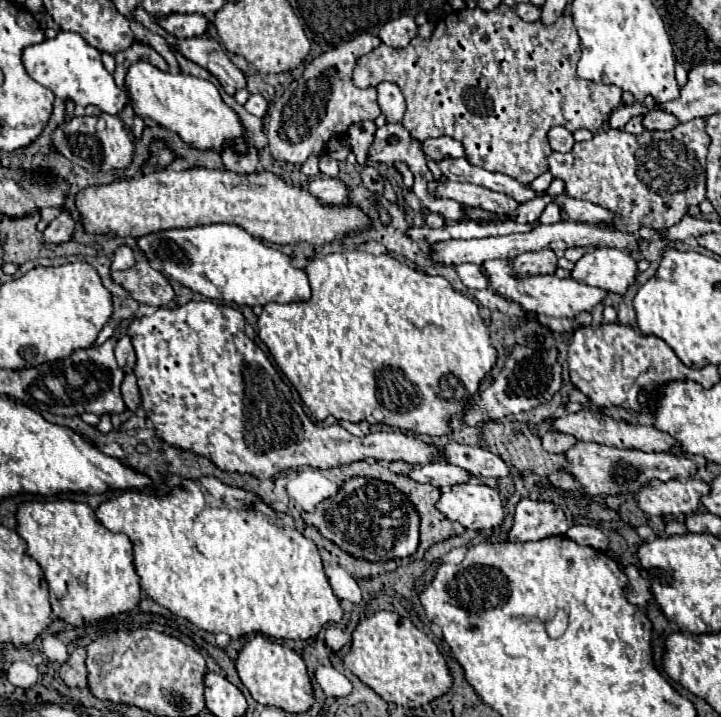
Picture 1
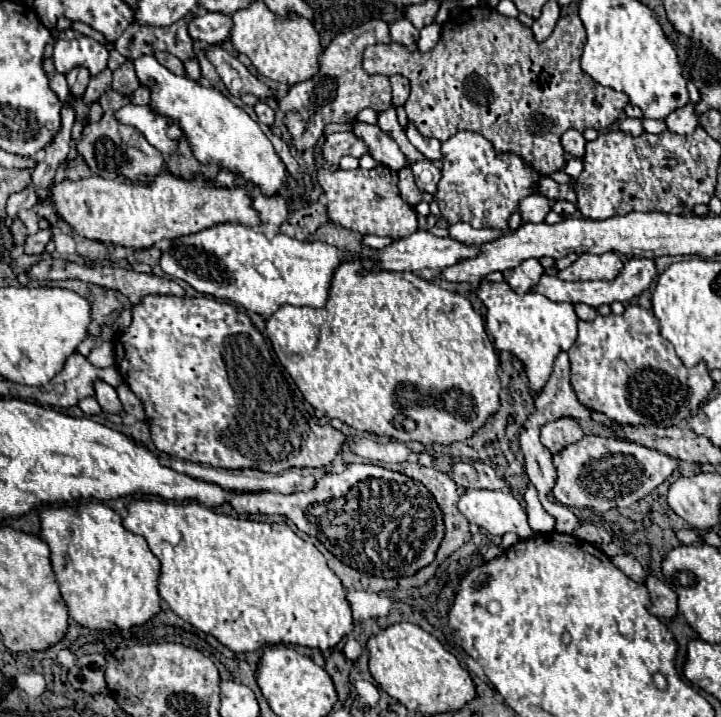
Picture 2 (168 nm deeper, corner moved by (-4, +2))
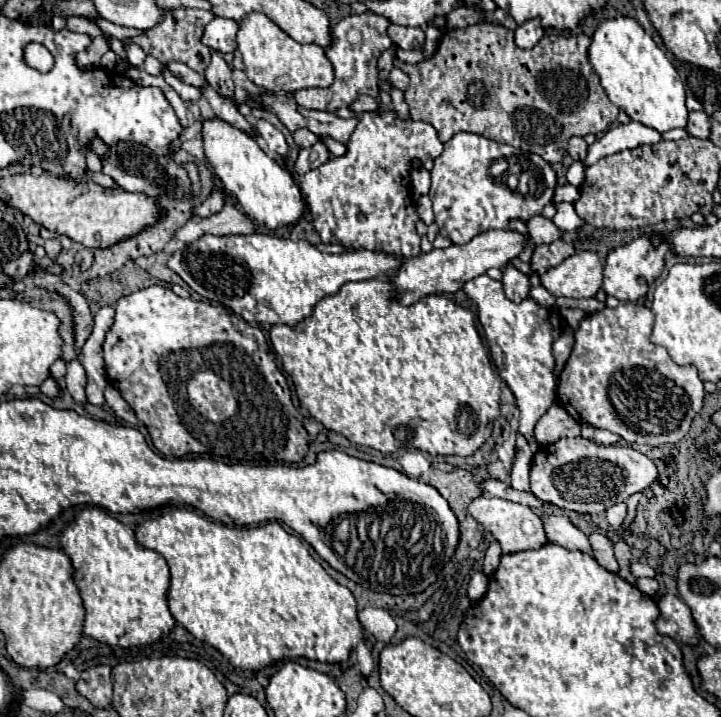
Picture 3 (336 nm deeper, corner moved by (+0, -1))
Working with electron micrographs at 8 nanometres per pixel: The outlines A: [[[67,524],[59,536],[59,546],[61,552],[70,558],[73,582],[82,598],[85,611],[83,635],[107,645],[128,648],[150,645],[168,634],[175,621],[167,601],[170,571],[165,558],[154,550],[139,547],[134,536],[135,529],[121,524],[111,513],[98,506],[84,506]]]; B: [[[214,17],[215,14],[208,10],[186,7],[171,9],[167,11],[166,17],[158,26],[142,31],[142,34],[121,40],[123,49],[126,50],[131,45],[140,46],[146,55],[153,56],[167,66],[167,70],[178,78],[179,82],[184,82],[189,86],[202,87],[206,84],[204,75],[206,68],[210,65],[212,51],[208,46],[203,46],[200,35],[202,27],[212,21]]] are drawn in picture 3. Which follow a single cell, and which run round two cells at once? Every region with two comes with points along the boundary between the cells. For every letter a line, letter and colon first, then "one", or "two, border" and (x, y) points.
A: one
B: two, border (165, 65), (172, 60), (181, 61), (203, 76)

